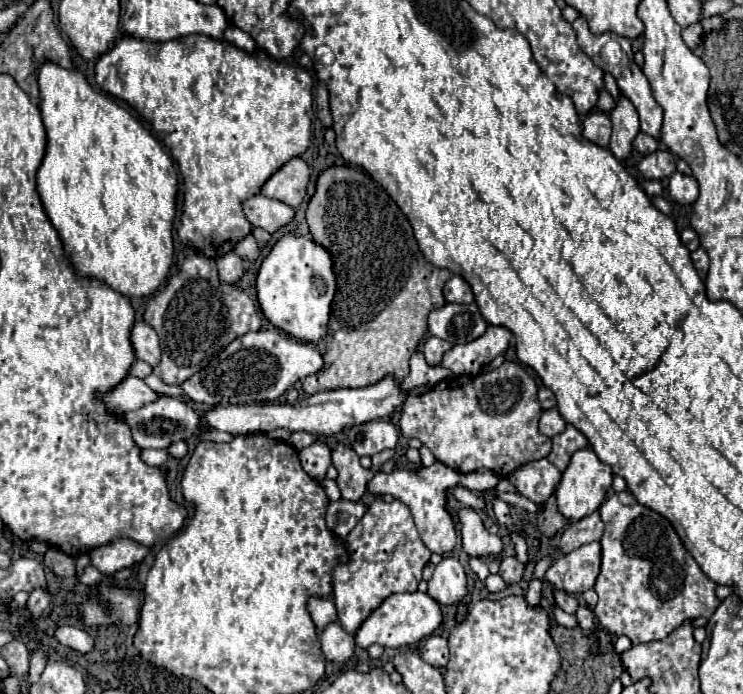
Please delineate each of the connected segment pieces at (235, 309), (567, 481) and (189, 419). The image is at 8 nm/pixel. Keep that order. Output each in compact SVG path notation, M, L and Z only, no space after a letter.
M199 253L187 257L181 271L149 299L145 321L157 331L163 349L163 359L153 367L153 373L169 385L181 385L221 353L229 341L261 327L261 317L251 297L235 285L221 283L215 261Z
M591 447L579 449L571 455L571 461L567 465L567 469L561 473L561 481L557 487L557 507L561 511L561 515L565 519L581 519L593 511L597 511L601 507L601 503L607 497L607 491L611 489L611 481L613 481L613 473L611 467L603 461L599 461L599 457L593 453Z
M159 397L157 401L133 411L121 415L129 423L133 431L133 439L141 449L153 447L153 449L167 449L171 443L187 441L191 437L197 437L201 433L201 415L189 407L185 401L175 397Z

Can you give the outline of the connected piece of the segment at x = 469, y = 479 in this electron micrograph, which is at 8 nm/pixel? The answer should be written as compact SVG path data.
M475 471L475 473L465 473L465 475L461 475L461 485L467 487L469 491L473 491L473 493L491 489L491 487L495 487L499 481L501 481L501 477L499 477L497 473L493 473L493 471Z

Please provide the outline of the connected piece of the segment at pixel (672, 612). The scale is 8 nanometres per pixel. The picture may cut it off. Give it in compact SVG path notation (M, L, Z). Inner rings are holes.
M627 491L611 493L599 511L605 523L605 533L601 537L601 573L593 587L599 595L599 603L593 611L609 633L627 635L633 643L645 643L667 637L685 619L709 619L715 613L719 605L719 599L715 595L715 583L701 571L691 553L685 549L673 525L663 515L639 505L637 499Z

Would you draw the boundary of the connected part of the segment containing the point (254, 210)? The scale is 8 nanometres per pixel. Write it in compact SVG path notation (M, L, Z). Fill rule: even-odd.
M253 195L243 203L243 211L253 227L261 227L269 233L289 225L295 219L295 209L265 195Z

